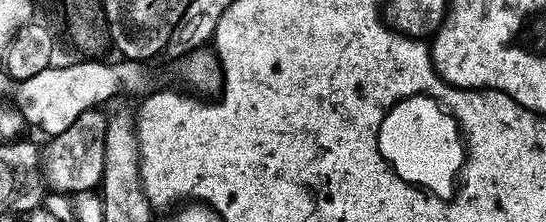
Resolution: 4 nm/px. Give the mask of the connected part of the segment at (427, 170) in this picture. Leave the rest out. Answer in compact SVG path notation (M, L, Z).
M412 95L395 103L386 113L380 126L378 149L392 167L394 174L402 177L402 181L406 181L410 186L427 191L429 195L436 195L440 199L451 200L457 194L458 180L464 170L466 158L466 139L462 134L461 124L456 122L453 112L441 106L432 96Z

